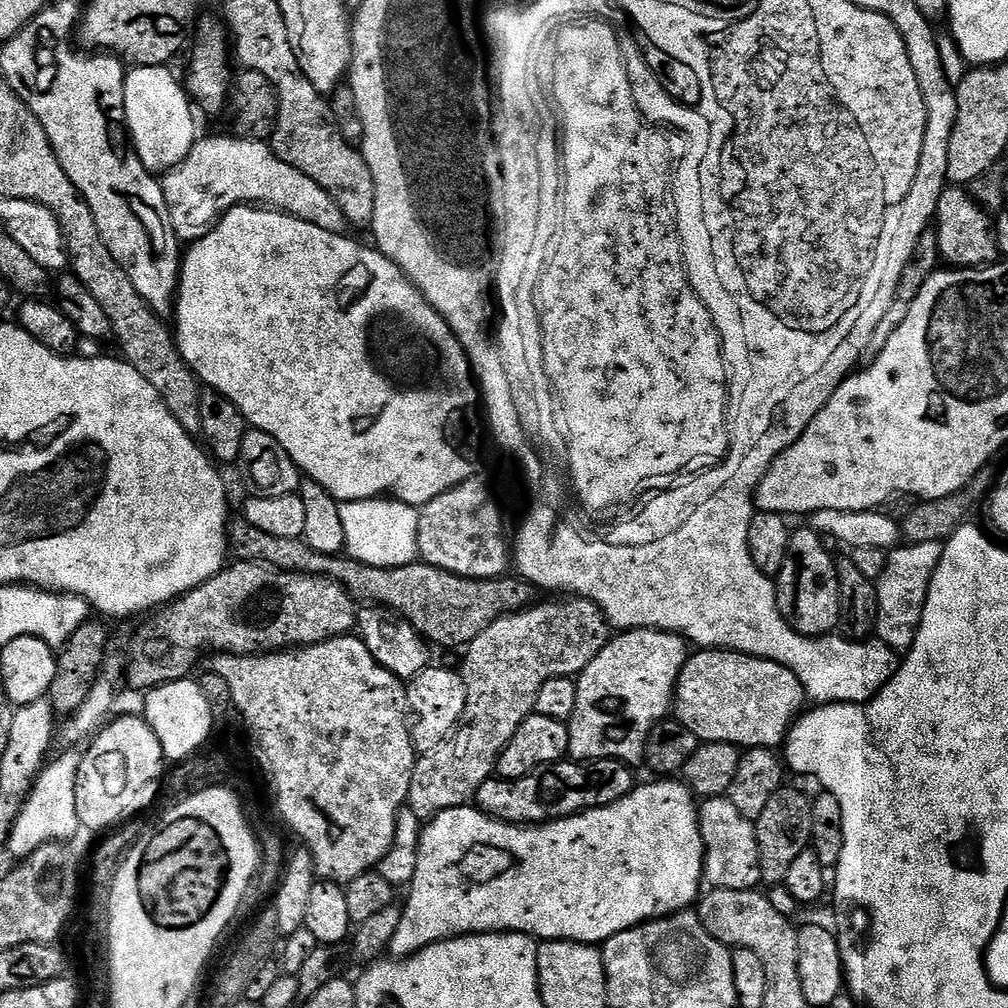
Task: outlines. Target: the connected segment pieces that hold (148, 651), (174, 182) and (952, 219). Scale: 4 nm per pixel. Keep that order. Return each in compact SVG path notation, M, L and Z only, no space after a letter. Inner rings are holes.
M232 562L214 578L210 578L202 586L190 590L179 600L172 601L171 604L161 607L155 614L149 615L148 620L132 636L132 645L126 651L126 684L132 688L137 688L140 694L147 693L149 688L157 688L163 684L169 684L175 680L182 680L193 675L192 667L200 660L200 655L204 651L208 654L219 654L228 652L232 656L259 656L262 652L279 652L285 648L298 648L318 642L326 642L335 636L347 636L356 628L357 605L354 603L348 591L341 584L336 584L324 576L303 576L293 572L282 572L278 568L270 568L263 562Z
M227 135L197 139L184 161L163 173L164 197L177 240L195 242L202 239L225 212L241 206L263 206L284 212L322 230L341 234L349 231L349 222L342 210L338 210L338 202L334 202L314 178L306 178L302 170L278 158L271 143Z
M949 186L938 198L934 231L940 247L940 259L954 268L983 268L1001 259L994 220L972 200L963 187Z

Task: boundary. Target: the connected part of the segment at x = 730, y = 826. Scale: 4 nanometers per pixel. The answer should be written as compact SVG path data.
M710 796L699 805L704 839L704 878L709 889L753 890L761 883L756 825L727 796Z

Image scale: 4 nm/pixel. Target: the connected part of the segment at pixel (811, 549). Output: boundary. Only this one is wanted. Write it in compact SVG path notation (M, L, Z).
M796 528L790 538L786 562L775 577L776 601L784 621L798 634L824 638L840 628L840 591L836 560L828 553L825 537L815 528Z

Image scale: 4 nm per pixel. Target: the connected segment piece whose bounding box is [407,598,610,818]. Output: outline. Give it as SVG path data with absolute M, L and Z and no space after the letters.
M583 598L548 599L552 600L545 604L537 602L531 608L523 608L520 612L494 622L494 626L486 626L486 630L482 630L474 642L466 645L462 667L466 686L464 717L449 739L417 759L407 805L418 817L431 818L451 808L465 807L475 797L482 782L493 779L498 758L502 750L506 750L510 738L518 734L518 726L522 726L522 722L535 713L538 690L542 690L542 685L550 682L550 678L579 677L608 645L610 625L604 617L604 611L594 602Z

